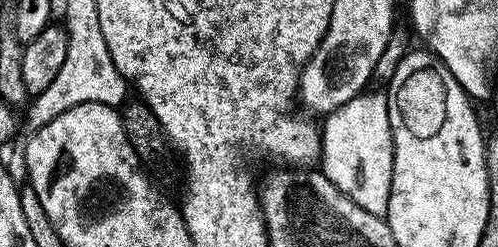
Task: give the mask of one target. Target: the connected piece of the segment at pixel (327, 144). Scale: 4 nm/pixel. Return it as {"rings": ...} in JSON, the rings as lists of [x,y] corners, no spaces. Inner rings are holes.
{"rings":[[[384,92],[360,93],[343,107],[324,118],[321,129],[320,172],[325,174],[343,195],[347,195],[363,211],[385,217],[393,178],[393,132],[389,122],[389,99]]]}

